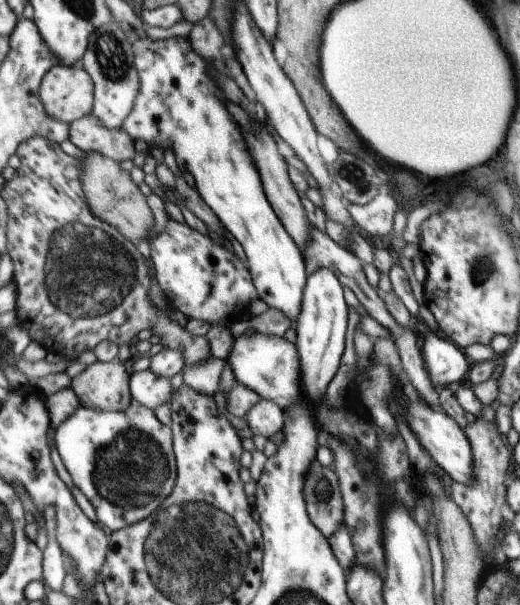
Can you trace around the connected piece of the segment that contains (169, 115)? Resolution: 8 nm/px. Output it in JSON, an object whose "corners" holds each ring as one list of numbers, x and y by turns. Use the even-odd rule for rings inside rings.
{"corners":[[148,36,133,42,136,66,140,77,140,92,135,107,119,128,126,131,135,141,142,139,150,147,155,144,162,151,170,149,175,163,182,172,188,171,193,179,196,192,220,219,225,231,241,245,247,263,249,263,252,284,256,297,269,308,281,310,291,322,301,313,305,283,305,263,299,253,300,248,286,231,276,215,271,203,264,194,263,183,255,163,249,159,243,137,225,109,225,103,219,101,219,91,207,74,211,61,199,56,191,48,188,37,174,37,153,40]]}

